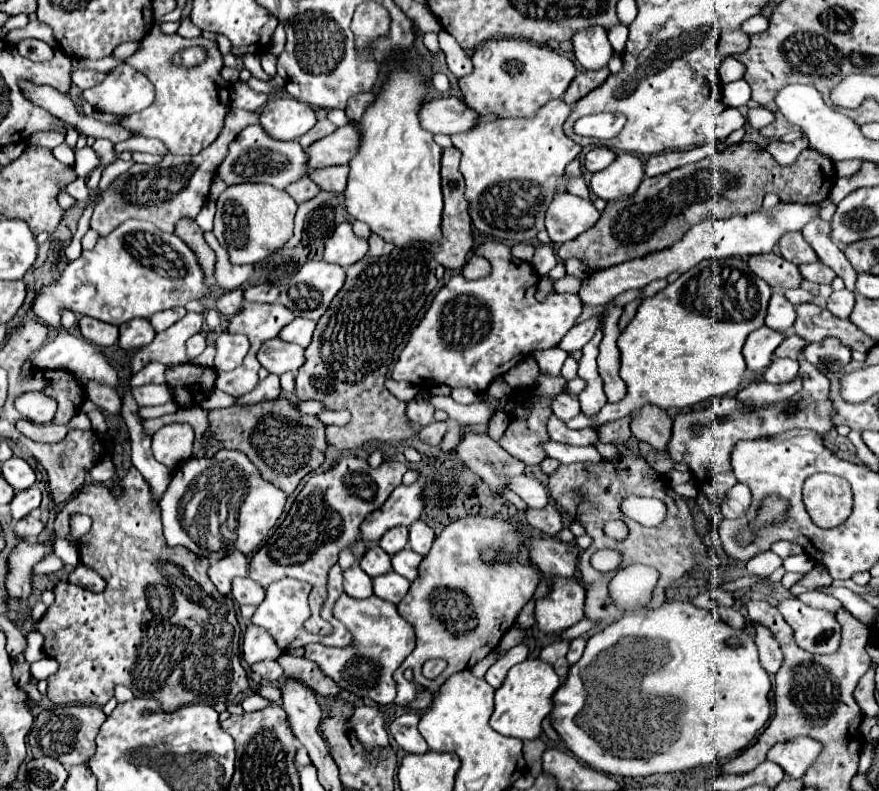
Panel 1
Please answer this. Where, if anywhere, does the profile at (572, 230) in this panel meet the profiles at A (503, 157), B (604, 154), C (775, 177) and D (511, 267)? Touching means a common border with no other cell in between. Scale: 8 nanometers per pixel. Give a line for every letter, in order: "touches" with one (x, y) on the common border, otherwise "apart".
A: touches (546, 210)
B: apart
C: touches (584, 231)
D: apart

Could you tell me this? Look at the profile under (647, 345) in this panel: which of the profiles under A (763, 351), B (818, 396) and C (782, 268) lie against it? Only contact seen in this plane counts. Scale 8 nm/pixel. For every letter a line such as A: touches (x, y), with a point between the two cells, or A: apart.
A: touches (743, 346)
B: touches (704, 403)
C: touches (758, 276)

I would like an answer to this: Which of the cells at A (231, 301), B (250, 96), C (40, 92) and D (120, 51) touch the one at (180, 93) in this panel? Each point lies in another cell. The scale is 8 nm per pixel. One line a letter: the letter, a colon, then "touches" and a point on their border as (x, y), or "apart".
A: apart
B: touches (229, 95)
C: touches (127, 129)
D: touches (135, 52)

